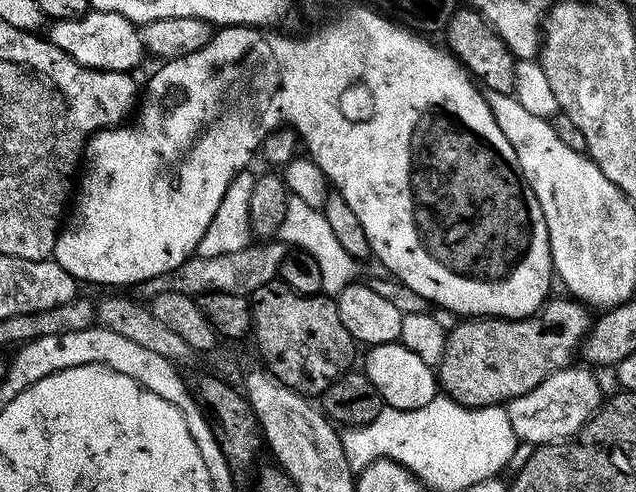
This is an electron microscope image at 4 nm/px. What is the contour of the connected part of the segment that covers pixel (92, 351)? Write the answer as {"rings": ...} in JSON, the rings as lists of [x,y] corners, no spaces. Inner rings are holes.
{"rings":[[[93,325],[81,331],[64,331],[56,337],[56,347],[48,347],[48,355],[40,355],[40,359],[52,359],[52,375],[62,369],[74,369],[78,365],[103,363],[111,371],[130,377],[145,391],[154,393],[162,397],[162,401],[177,407],[186,421],[186,429],[190,429],[190,437],[195,437],[200,427],[204,427],[204,431],[212,431],[195,394],[184,384],[183,377],[176,372],[177,364],[154,353],[154,349],[146,349],[142,345],[137,345],[135,341],[130,341],[130,337],[122,337],[122,333],[114,333],[109,327]]]}

